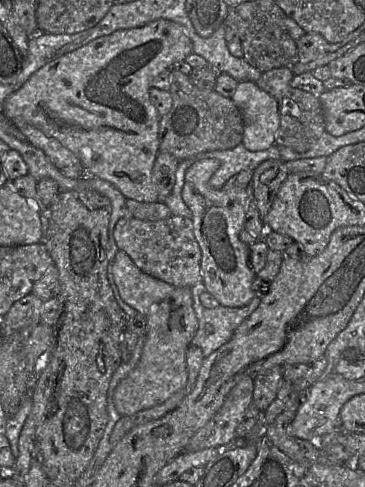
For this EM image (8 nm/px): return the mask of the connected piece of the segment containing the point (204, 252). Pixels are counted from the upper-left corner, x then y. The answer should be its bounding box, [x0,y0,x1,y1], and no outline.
[182,159,255,308]

